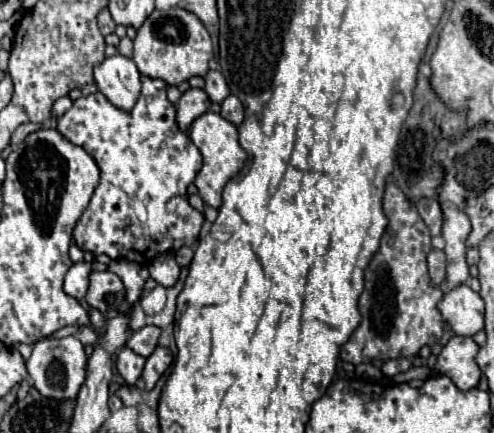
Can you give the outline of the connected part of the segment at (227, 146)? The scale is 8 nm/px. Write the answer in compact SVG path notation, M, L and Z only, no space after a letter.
M207 111L203 113L201 117L197 117L191 125L191 133L189 133L191 141L197 145L197 149L201 151L203 155L203 167L201 171L197 173L195 177L195 187L201 195L201 199L213 207L213 209L219 209L219 205L223 203L221 199L221 193L223 193L223 187L227 185L227 181L231 177L235 177L243 165L247 163L247 153L245 149L239 145L239 131L233 123L229 123L227 119L223 119L219 113L213 113L213 111Z

